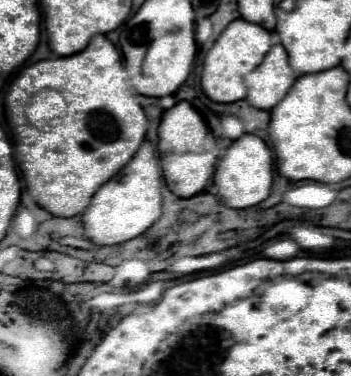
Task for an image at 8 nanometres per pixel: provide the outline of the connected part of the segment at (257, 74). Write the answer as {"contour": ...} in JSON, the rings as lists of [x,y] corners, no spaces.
{"contour":[[[281,44],[271,46],[265,60],[245,78],[247,102],[259,110],[271,110],[299,78],[287,62],[287,52]]]}

